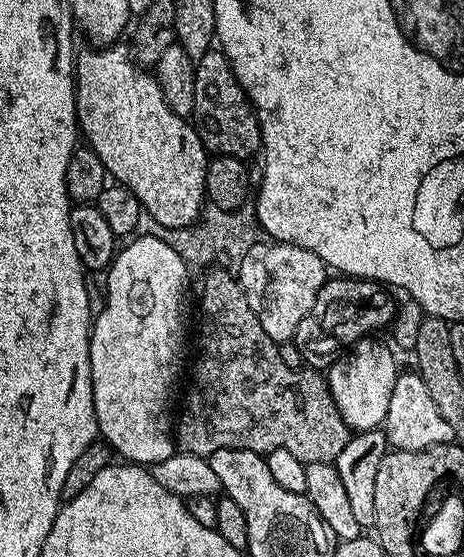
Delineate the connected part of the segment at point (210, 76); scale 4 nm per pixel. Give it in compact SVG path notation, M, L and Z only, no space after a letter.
M212 47L201 55L201 59L194 62L195 86L193 87L193 109L191 117L203 146L207 148L208 154L221 157L237 157L248 159L260 152L263 148L263 136L259 120L255 114L255 108L251 106L250 99L245 95L241 83L237 83L237 75L233 75L233 67L222 49Z

